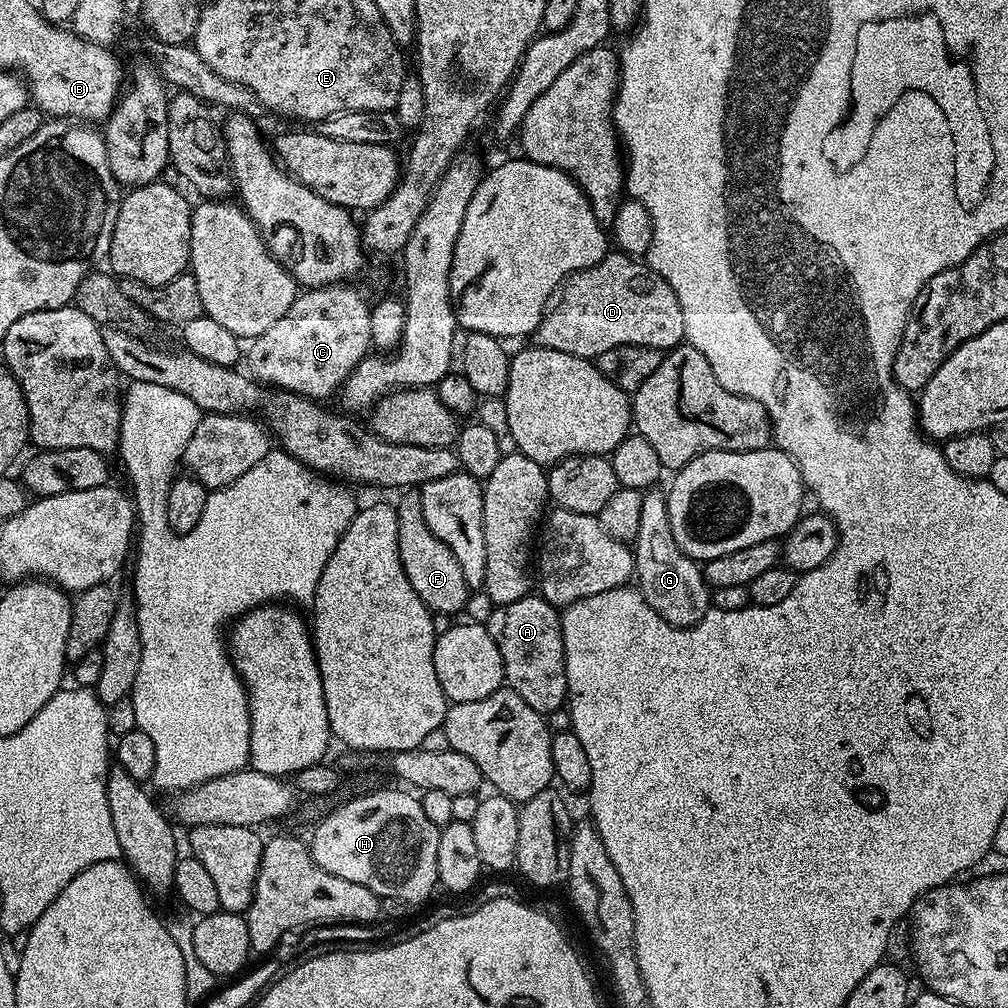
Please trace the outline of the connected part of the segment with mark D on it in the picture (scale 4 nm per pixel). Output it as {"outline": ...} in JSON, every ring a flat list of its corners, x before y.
{"outline":[[619,250,609,251,608,255,600,259,600,263,590,266,581,272,573,272,558,289,558,295,551,301,550,307,545,311,542,322,536,328,534,333,534,344,537,348,549,348,550,350,562,350,562,354,574,354,581,356,583,360,592,360,606,354,608,350,614,350,624,346,634,347,654,347,661,350,671,350,677,344,684,340,684,323,682,322,682,306,678,306,678,294,674,294,674,290,670,286,670,282,666,282,666,278,662,278,662,274,658,274,643,259,630,256]]}

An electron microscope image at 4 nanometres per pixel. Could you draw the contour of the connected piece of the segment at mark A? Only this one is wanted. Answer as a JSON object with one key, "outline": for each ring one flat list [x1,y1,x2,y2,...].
{"outline":[[529,594,518,598,518,602,495,605,486,623,490,638,494,638,494,646,498,646,498,654,502,654,502,666,507,687,526,702,533,710,547,714,565,707,568,698,566,682,566,662,564,661,564,639,560,625,560,612,556,605,539,594]]}

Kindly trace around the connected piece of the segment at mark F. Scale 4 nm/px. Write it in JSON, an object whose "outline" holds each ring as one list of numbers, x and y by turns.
{"outline":[[404,494,400,504,395,505,398,514,398,554,404,567,406,578,410,578,410,586,414,586,414,594,422,598,426,607,433,613,456,614,465,607,470,595,466,578,462,578,462,566,458,566,458,558,454,558,450,546,438,538,426,526,426,514,422,514,422,502,419,495]]}

